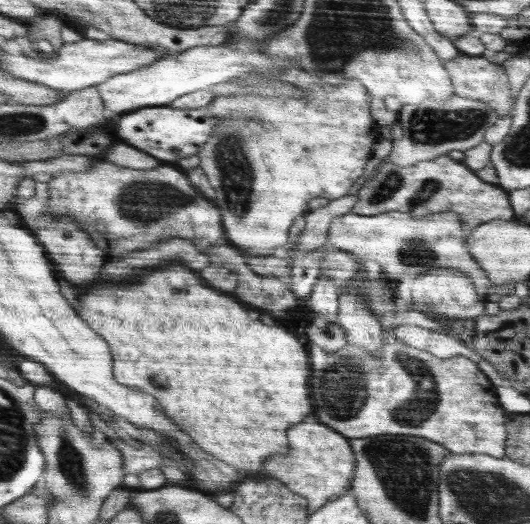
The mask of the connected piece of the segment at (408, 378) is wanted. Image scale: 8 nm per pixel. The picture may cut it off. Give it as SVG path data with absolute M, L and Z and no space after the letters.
M388 328L383 331L383 349L373 355L371 351L365 351L361 347L349 347L345 345L335 351L335 353L327 353L323 351L319 345L310 343L309 355L313 361L313 397L317 397L317 419L321 423L329 426L333 431L341 433L345 437L351 437L351 439L359 439L365 437L373 437L377 435L417 435L417 437L425 437L429 441L435 441L439 445L443 446L450 453L456 454L485 454L496 458L505 458L505 427L507 423L503 423L505 419L505 412L499 407L499 401L495 395L495 389L491 385L491 381L477 369L475 362L471 358L465 356L453 356L447 359L441 359L433 356L432 353L423 351L421 349L415 349L415 347L409 345L403 345L397 337L395 337L395 331L393 328Z

